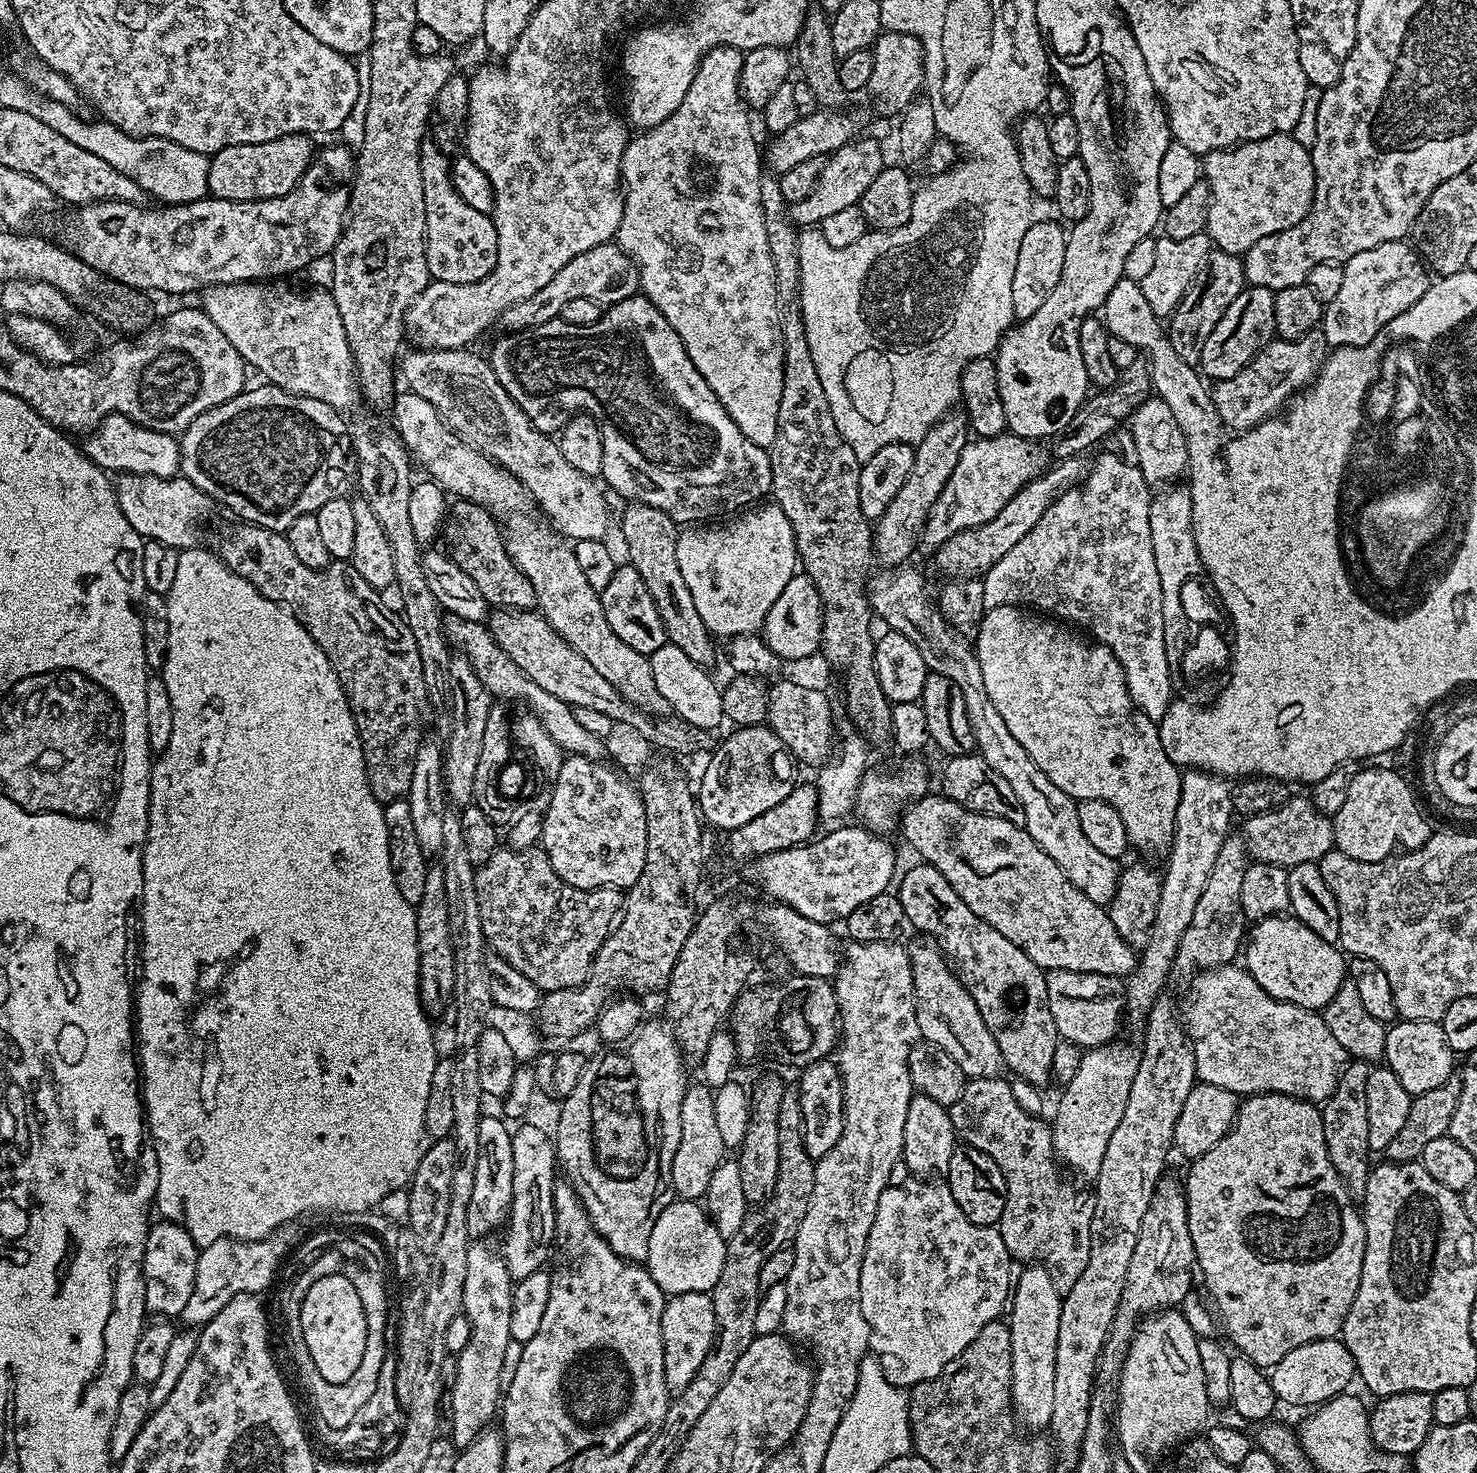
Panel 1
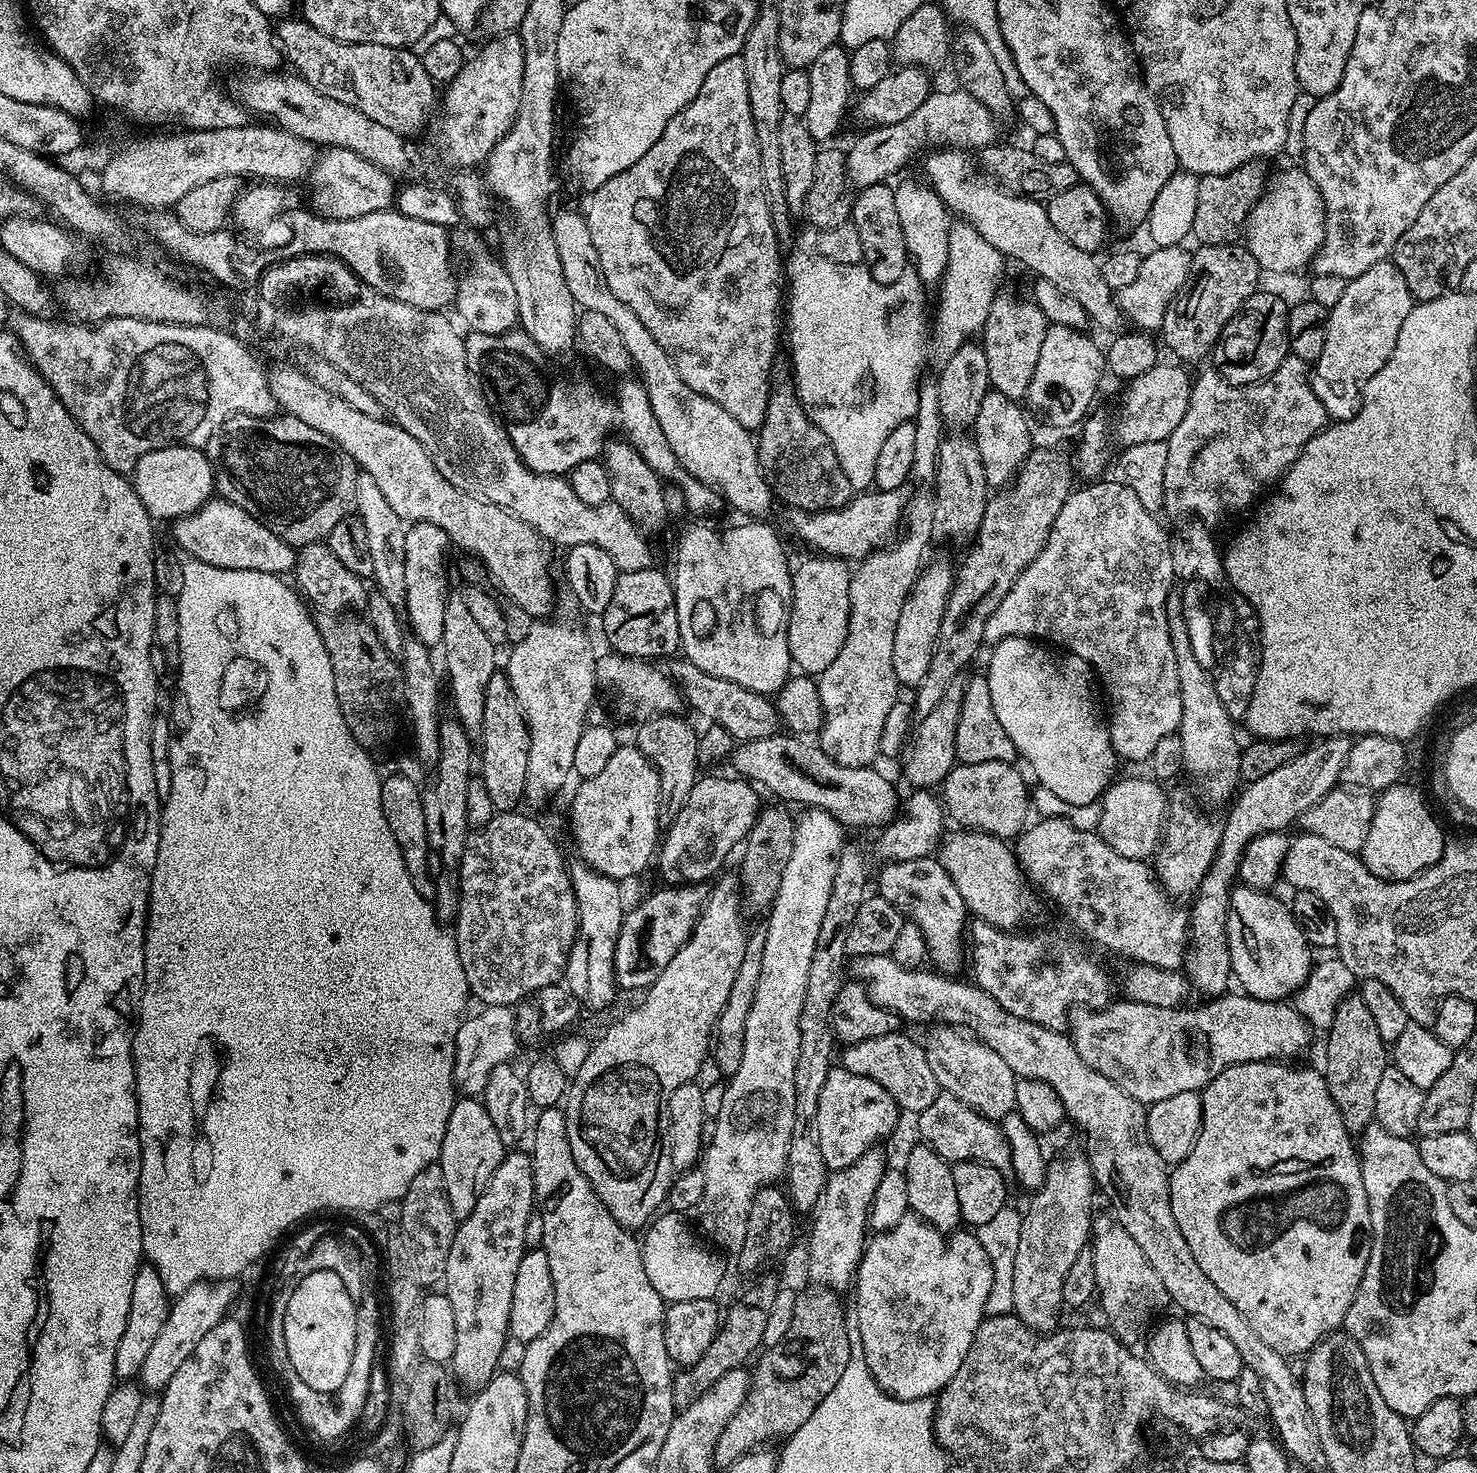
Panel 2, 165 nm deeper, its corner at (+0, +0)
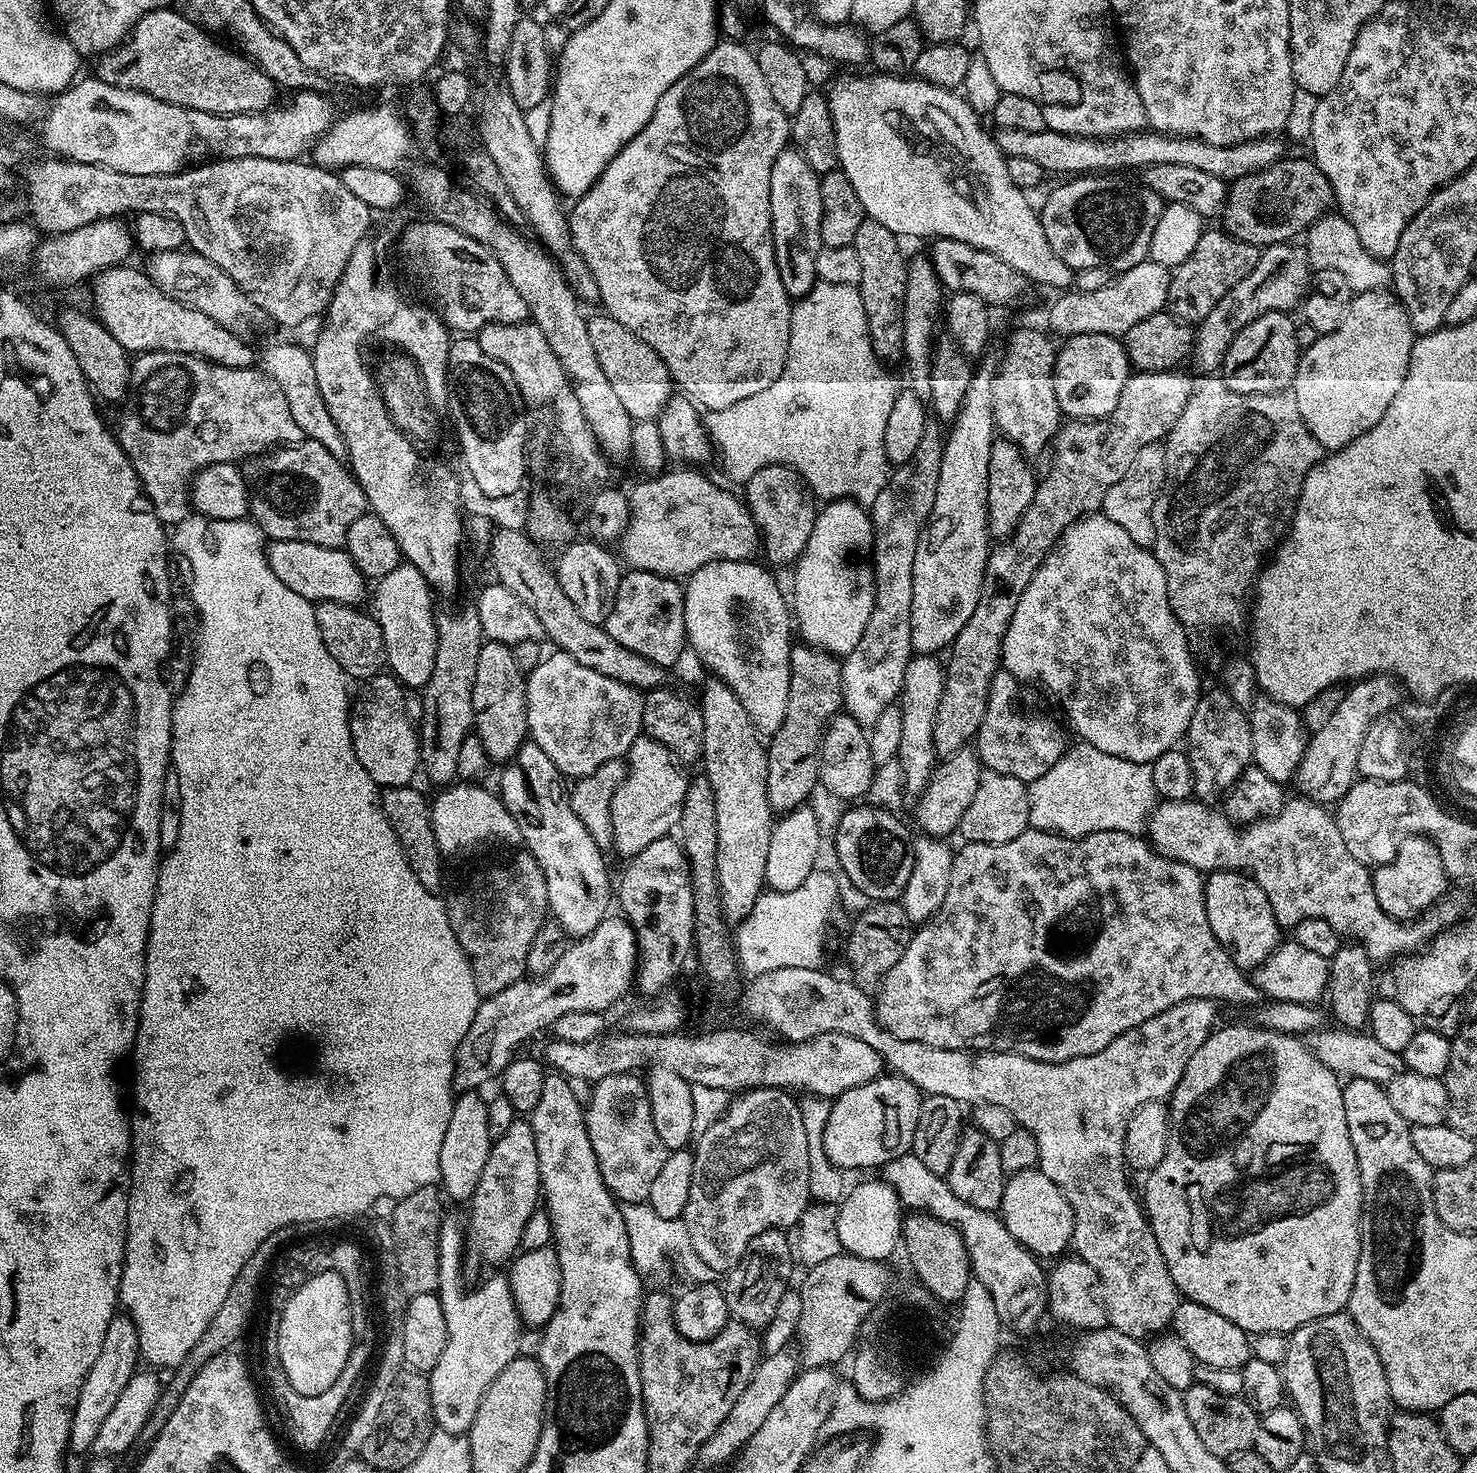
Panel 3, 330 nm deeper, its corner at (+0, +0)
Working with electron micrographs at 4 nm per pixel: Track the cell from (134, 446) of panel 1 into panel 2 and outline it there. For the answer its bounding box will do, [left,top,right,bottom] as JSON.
[130,446,214,522]

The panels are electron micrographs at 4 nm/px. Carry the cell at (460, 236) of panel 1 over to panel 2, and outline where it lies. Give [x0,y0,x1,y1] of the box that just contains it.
[450,227,518,333]

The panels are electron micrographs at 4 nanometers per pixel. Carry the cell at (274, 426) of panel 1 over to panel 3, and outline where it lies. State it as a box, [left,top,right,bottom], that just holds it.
[242,438,369,548]

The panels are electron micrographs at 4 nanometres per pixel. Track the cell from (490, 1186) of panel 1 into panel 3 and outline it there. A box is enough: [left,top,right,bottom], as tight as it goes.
[438,1091,494,1201]

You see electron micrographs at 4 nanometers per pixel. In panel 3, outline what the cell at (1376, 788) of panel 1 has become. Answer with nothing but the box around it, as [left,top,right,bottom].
[1372,836,1450,920]

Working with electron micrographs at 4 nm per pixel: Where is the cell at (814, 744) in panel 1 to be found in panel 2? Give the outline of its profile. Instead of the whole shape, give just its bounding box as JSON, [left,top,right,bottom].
[666,658,778,742]

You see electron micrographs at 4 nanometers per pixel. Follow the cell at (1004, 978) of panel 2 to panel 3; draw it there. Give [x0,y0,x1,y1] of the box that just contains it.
[874,827,1262,1064]

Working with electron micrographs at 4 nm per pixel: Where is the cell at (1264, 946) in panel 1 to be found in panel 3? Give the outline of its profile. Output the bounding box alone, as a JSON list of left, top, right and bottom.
[1204,870,1282,970]

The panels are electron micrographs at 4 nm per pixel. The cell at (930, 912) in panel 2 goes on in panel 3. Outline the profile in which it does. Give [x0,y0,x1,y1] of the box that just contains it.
[836,806,912,902]

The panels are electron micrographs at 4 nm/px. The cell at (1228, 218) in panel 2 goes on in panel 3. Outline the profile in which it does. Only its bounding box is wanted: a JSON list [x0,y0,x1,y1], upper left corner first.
[1222,156,1333,246]

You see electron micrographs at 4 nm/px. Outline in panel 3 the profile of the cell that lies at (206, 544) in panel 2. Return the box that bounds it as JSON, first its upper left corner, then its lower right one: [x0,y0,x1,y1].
[266,540,366,606]

